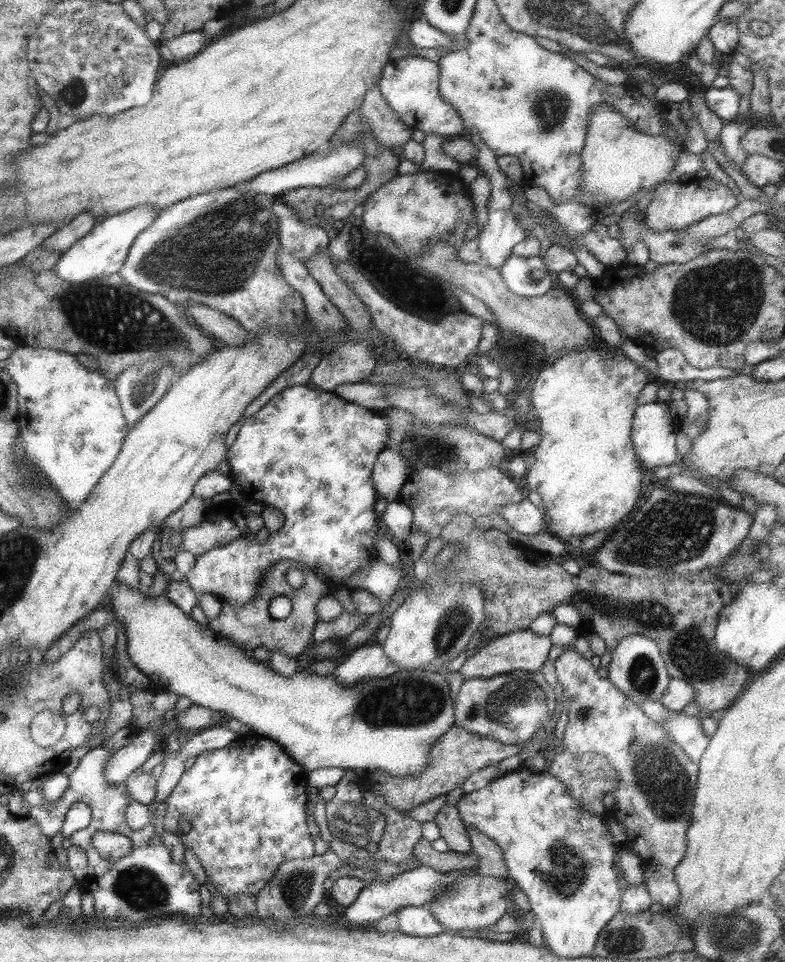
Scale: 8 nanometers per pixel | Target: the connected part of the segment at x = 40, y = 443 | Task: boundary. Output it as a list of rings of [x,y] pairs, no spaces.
[[[16,347],[16,349],[12,350],[11,354],[5,358],[5,366],[3,366],[2,370],[7,373],[11,382],[16,386],[16,423],[18,426],[18,435],[14,440],[14,458],[16,458],[14,463],[18,466],[20,472],[38,472],[38,474],[44,478],[46,486],[48,486],[50,490],[54,490],[54,493],[60,498],[60,502],[62,502],[62,505],[66,508],[66,512],[71,513],[87,498],[91,489],[97,484],[99,477],[103,476],[103,473],[109,468],[113,460],[115,460],[121,448],[124,436],[128,432],[118,403],[118,398],[114,393],[113,380],[107,380],[98,372],[85,369],[82,365],[79,365],[79,362],[75,360],[75,356],[71,354],[39,347]]]

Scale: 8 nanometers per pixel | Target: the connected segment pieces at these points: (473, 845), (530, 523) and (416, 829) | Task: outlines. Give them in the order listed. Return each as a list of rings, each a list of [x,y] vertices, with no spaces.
[[[471,827],[466,828],[470,852],[476,857],[476,871],[481,876],[493,876],[507,880],[506,866],[500,846],[477,831]]]
[[[523,498],[517,504],[502,506],[500,516],[511,526],[512,530],[521,534],[537,534],[547,531],[547,518],[544,510],[531,504],[527,498]]]
[[[385,804],[380,810],[386,820],[384,831],[379,836],[377,851],[370,857],[389,864],[406,864],[412,856],[412,848],[421,839],[420,823]]]

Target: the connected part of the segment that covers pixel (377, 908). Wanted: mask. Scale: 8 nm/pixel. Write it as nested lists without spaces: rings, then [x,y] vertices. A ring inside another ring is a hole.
[[[419,865],[416,868],[403,871],[397,876],[392,876],[387,882],[375,880],[365,883],[355,900],[346,907],[344,912],[345,922],[352,929],[369,929],[369,924],[388,914],[394,914],[398,908],[404,906],[423,907],[432,898],[442,894],[446,888],[453,887],[453,882],[454,878],[451,875],[442,875],[432,868]]]

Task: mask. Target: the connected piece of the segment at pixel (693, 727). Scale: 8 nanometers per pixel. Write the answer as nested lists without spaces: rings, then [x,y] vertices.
[[[674,713],[671,718],[659,722],[666,730],[669,740],[672,740],[695,764],[698,763],[709,740],[701,730],[700,716]]]

